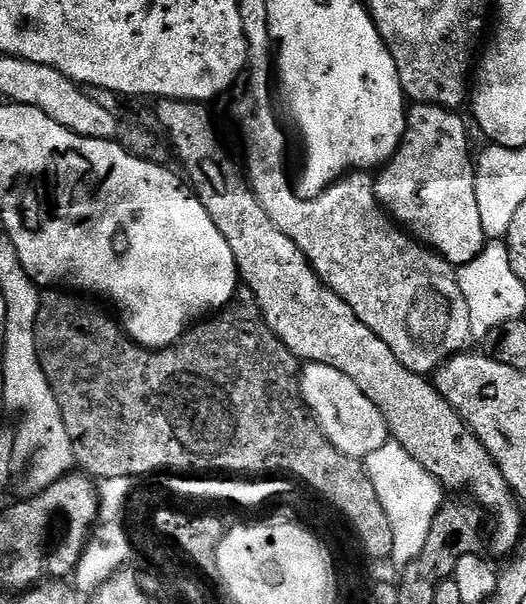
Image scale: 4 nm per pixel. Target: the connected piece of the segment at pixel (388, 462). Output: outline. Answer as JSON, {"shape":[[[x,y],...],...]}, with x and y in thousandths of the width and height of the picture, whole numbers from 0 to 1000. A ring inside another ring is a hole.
{"shape":[[[747,727],[722,740],[722,747],[707,747],[707,753],[694,757],[692,768],[707,806],[715,806],[715,820],[722,820],[722,839],[738,851],[738,866],[745,866],[745,924],[778,925],[798,919],[821,874],[821,859],[829,859],[844,828],[840,805]]]}

